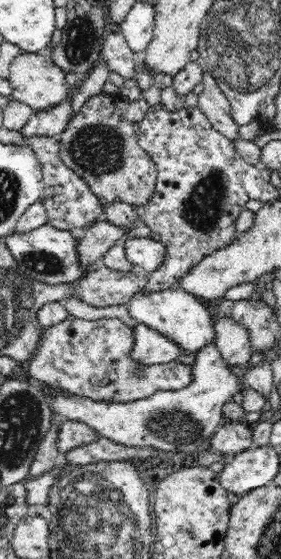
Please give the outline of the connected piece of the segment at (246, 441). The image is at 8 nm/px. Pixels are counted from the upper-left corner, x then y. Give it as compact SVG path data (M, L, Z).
M245 422L231 423L217 427L207 446L216 453L235 456L249 450L253 442L253 432Z

